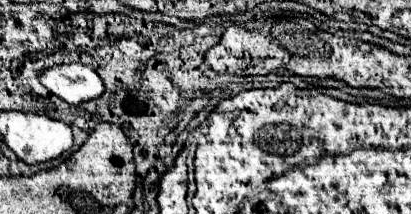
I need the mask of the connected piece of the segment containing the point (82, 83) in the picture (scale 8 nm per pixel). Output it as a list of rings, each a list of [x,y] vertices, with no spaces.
[[[82,63],[52,65],[40,71],[38,79],[50,93],[66,103],[82,103],[104,93],[104,83],[98,73]]]

